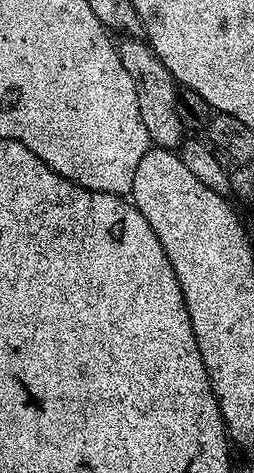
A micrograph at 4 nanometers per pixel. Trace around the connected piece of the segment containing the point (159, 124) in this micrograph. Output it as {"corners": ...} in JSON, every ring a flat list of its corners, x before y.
{"corners":[[125,38,122,41,118,43,120,61,127,69,129,80,133,81,137,87,139,114,143,118,143,126,147,126,150,141,158,148,180,149,187,133,185,133,184,126,181,125,181,116,177,113,178,85,167,70,167,66,163,66,163,62,159,62,159,58,148,43,139,38]]}

